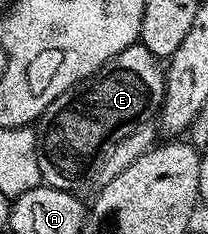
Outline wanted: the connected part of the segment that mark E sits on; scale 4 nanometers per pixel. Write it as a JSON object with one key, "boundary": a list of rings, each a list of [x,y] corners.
{"boundary":[[[139,42],[127,50],[115,54],[95,74],[81,80],[74,88],[68,88],[36,121],[35,133],[37,140],[37,154],[41,179],[48,187],[58,188],[64,192],[77,190],[84,180],[88,181],[105,154],[114,148],[127,134],[131,134],[140,124],[152,121],[161,111],[161,104],[165,94],[165,72],[159,65],[158,57],[151,54]]]}

